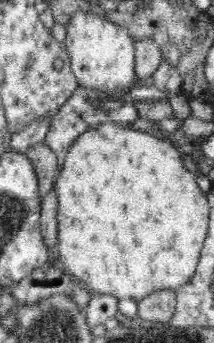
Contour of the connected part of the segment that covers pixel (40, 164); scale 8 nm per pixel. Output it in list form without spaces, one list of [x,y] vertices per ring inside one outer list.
[[[44,142],[30,147],[25,154],[33,165],[38,180],[38,196],[40,196],[42,203],[53,189],[58,163],[60,162],[59,157],[52,153]]]

